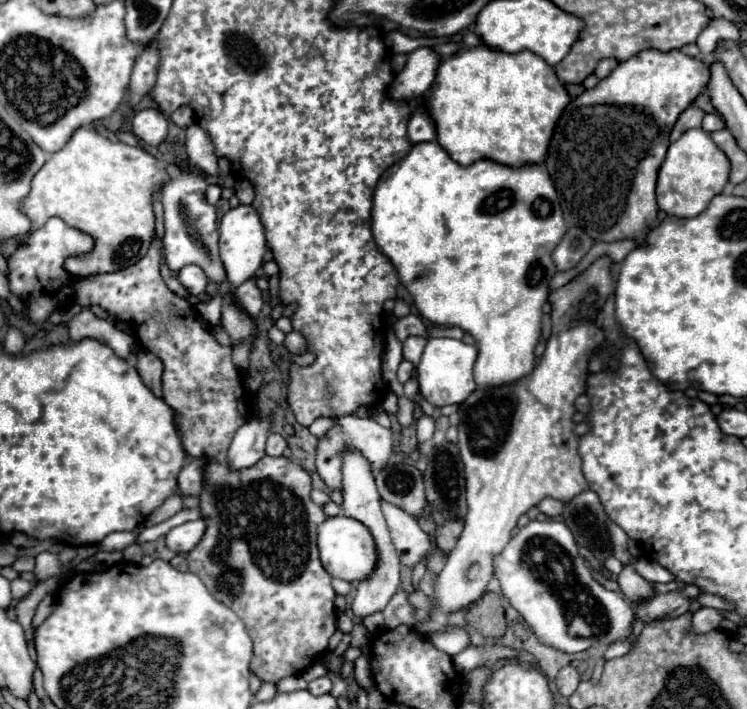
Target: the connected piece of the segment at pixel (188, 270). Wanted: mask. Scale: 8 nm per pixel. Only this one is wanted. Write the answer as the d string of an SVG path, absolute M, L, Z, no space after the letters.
M194 264L184 266L184 268L180 270L178 280L182 282L182 286L184 286L192 296L204 294L204 290L206 290L206 286L208 286L208 276L204 274L204 270L202 270L200 266L194 266Z

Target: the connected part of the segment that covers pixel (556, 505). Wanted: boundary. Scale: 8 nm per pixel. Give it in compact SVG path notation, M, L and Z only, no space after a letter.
M544 498L544 502L540 502L540 512L544 512L546 516L560 516L564 510L564 504L560 500L552 500L552 498Z

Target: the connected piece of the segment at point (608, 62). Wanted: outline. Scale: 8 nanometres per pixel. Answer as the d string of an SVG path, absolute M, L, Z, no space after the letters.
M604 58L604 60L598 62L598 66L596 66L596 70L594 70L594 76L596 76L596 78L604 78L604 76L608 76L616 66L618 66L618 62L616 62L614 58Z

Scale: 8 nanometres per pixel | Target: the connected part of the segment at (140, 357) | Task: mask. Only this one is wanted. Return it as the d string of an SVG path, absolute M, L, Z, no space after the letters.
M140 350L136 354L136 370L142 378L142 382L152 390L152 394L156 398L162 398L162 384L160 384L160 378L162 378L162 362L156 354L148 352L148 350Z

